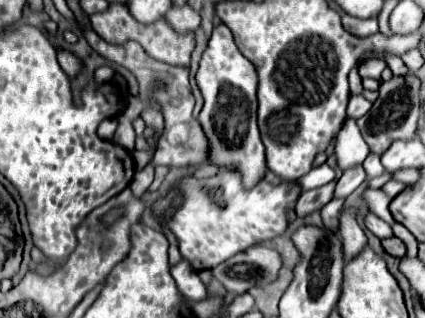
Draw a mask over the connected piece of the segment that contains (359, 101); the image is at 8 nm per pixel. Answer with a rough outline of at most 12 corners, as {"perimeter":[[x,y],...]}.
{"perimeter":[[352,95],[348,117],[360,119],[372,103],[362,95]]}

